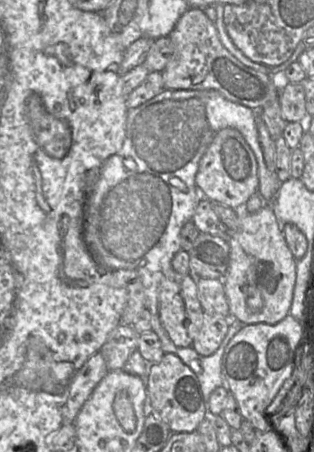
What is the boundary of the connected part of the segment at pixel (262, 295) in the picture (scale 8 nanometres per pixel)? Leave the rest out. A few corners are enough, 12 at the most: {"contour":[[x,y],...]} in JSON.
{"contour":[[273,208],[228,229],[229,317],[276,324],[297,275]]}

